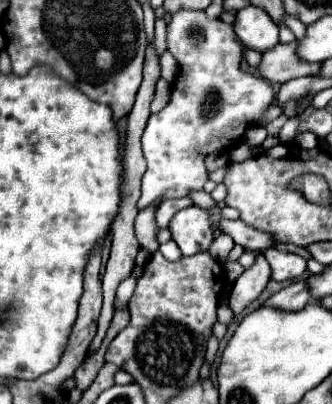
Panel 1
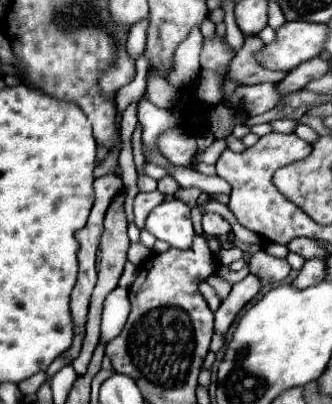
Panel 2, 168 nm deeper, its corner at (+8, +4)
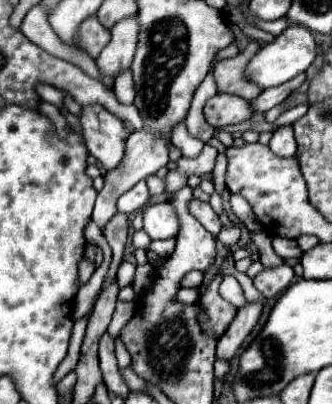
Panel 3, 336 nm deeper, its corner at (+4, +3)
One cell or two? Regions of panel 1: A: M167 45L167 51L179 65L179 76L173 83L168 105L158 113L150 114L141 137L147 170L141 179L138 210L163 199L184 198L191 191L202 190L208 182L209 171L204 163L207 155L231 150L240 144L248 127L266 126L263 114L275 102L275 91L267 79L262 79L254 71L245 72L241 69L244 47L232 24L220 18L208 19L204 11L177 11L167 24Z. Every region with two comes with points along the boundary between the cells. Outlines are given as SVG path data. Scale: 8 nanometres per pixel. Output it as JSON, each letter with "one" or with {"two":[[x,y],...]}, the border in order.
{"A":"one"}

